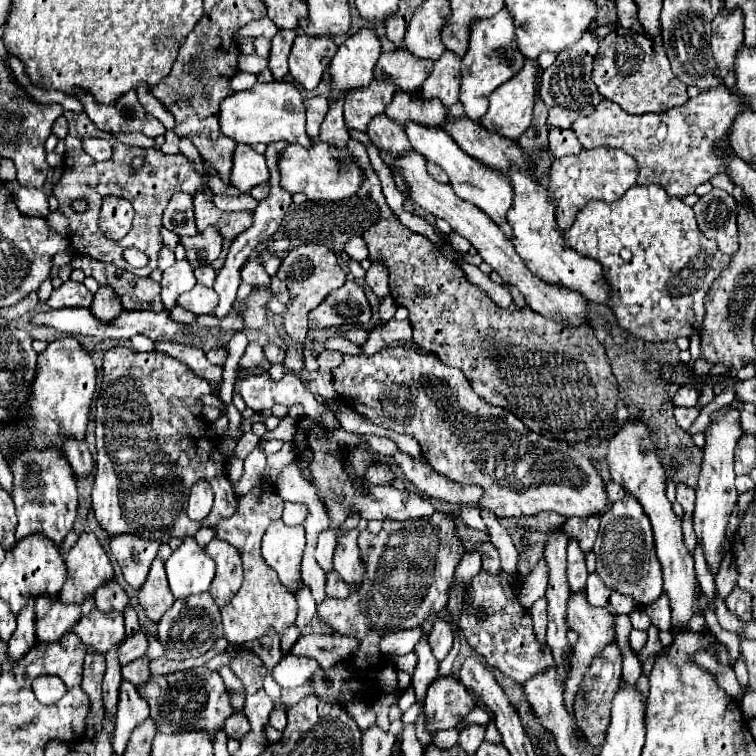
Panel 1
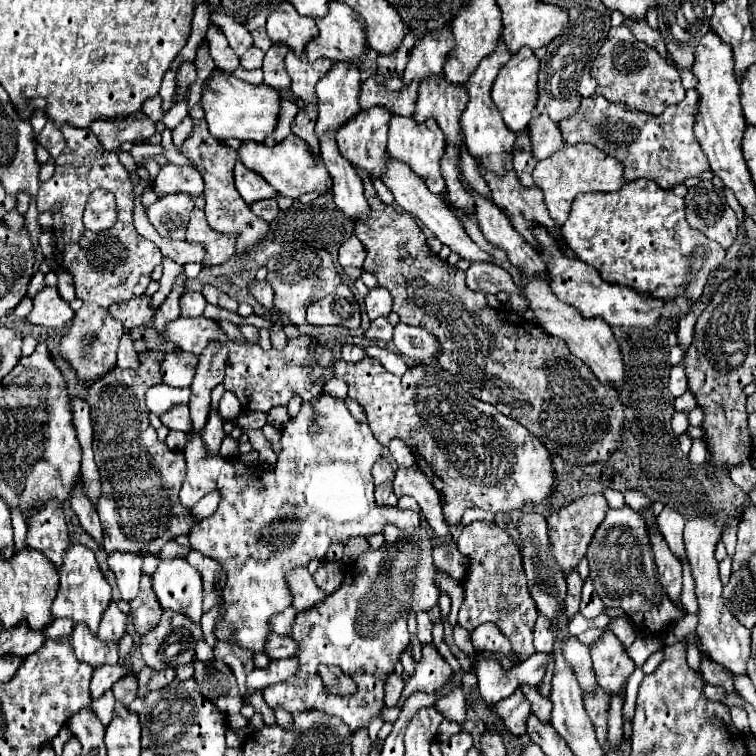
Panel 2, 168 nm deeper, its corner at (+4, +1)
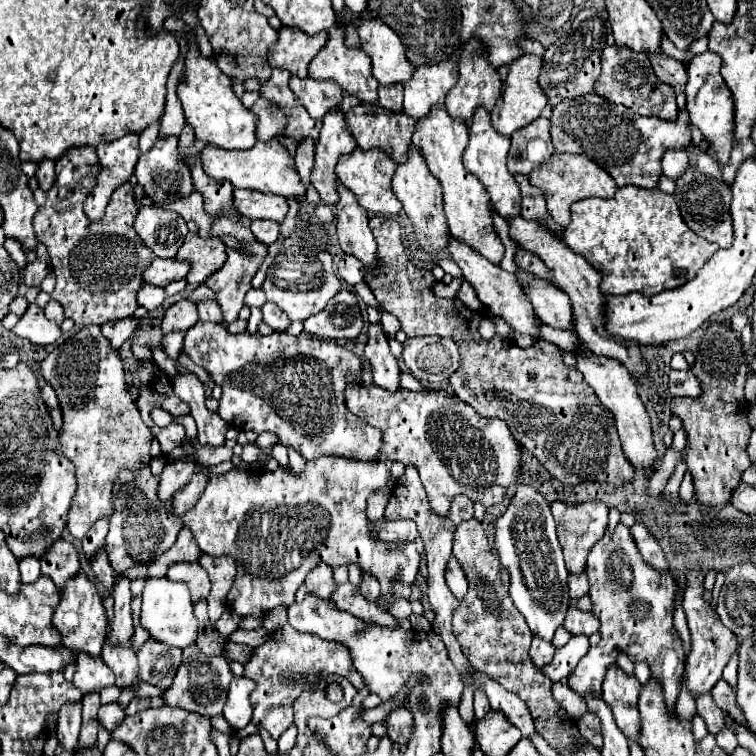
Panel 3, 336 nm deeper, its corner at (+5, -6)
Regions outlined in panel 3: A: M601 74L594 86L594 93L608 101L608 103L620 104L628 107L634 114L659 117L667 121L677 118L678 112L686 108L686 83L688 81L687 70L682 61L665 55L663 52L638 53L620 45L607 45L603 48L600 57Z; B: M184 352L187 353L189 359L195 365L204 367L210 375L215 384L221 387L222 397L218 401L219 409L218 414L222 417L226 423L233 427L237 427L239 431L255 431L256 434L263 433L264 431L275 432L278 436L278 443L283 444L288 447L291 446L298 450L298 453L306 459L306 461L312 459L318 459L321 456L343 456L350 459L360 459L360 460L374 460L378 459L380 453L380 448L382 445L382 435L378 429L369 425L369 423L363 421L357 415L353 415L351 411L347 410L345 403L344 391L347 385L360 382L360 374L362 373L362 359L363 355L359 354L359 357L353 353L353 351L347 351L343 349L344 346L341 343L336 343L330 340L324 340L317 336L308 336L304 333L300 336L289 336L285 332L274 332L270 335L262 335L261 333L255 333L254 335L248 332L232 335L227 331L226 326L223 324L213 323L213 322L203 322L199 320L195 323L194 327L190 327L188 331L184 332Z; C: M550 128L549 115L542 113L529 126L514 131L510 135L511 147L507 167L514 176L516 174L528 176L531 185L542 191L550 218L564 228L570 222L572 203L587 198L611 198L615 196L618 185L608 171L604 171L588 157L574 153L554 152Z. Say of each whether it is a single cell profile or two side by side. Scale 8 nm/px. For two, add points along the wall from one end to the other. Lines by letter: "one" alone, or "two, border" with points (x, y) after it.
A: two, border (647, 54), (646, 56), (652, 71), (663, 82), (667, 82), (672, 87), (679, 110)
B: one
C: two, border (553, 151), (546, 160), (527, 175)

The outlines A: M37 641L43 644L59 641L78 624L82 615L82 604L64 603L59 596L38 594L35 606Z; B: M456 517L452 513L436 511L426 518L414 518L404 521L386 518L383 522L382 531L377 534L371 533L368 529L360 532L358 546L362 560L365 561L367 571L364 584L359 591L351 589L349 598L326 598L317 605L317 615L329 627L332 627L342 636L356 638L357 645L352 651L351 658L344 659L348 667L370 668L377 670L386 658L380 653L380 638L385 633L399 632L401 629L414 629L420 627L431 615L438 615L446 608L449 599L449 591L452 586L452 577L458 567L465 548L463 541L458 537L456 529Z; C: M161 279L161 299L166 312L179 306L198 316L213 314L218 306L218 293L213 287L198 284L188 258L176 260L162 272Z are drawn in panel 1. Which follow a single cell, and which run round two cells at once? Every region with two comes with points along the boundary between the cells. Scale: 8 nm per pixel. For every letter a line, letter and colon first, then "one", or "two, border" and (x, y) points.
A: one
B: one
C: two, border (196, 281), (191, 288), (185, 290), (177, 298), (177, 305)

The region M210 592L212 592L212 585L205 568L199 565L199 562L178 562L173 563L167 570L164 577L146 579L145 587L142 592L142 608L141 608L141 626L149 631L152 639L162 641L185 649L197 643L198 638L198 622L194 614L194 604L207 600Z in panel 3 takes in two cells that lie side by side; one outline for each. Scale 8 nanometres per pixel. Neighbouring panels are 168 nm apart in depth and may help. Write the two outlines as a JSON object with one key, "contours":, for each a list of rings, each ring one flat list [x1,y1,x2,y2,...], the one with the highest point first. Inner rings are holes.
{"contours":[[[199,562,173,563,167,570,166,577,187,583,193,604,207,600,210,592,212,592,210,579,205,568,201,567]],[[166,576,146,579,142,592,141,626,149,631,152,639,162,643,182,649,195,645,199,634,198,622,188,584]]]}

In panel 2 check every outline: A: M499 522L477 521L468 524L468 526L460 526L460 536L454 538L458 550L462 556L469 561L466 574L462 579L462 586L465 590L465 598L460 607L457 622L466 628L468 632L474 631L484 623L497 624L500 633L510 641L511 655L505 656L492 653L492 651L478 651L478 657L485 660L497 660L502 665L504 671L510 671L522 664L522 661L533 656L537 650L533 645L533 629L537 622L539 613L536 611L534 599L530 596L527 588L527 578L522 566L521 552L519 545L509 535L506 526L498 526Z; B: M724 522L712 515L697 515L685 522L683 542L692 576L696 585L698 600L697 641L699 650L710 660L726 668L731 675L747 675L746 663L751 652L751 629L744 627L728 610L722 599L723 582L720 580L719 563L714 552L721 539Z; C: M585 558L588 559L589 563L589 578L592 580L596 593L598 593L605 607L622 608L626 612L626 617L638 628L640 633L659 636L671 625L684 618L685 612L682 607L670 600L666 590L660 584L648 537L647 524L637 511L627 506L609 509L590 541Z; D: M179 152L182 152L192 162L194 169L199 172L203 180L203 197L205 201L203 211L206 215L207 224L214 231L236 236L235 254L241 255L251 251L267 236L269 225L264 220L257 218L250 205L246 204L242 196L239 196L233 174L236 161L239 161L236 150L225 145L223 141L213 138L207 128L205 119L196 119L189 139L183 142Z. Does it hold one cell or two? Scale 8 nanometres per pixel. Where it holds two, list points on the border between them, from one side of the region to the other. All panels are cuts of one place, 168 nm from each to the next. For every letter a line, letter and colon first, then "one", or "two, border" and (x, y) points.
A: one
B: one
C: one
D: one

